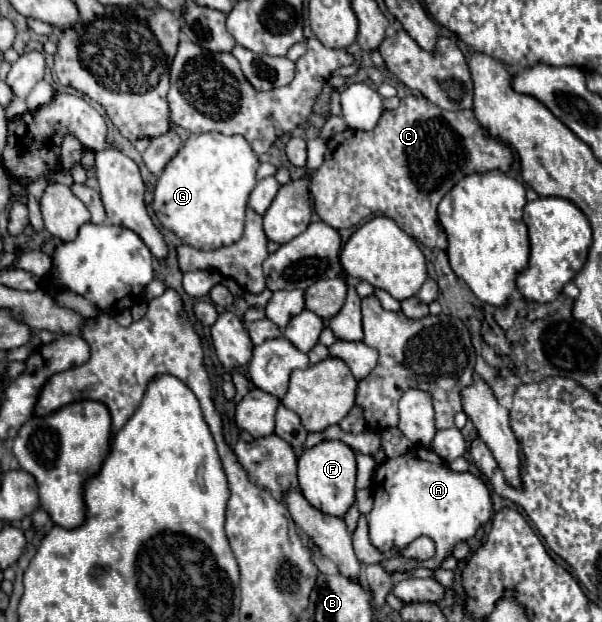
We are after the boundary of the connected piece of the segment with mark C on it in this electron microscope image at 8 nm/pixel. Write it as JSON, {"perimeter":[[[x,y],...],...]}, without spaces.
{"perimeter":[[[408,95],[398,109],[382,113],[374,131],[346,129],[328,141],[326,159],[310,183],[310,197],[314,211],[330,227],[356,227],[380,211],[422,245],[446,249],[448,239],[436,217],[438,203],[464,177],[488,171],[510,173],[512,161],[512,149],[492,139],[474,111],[444,111],[422,95]]]}

